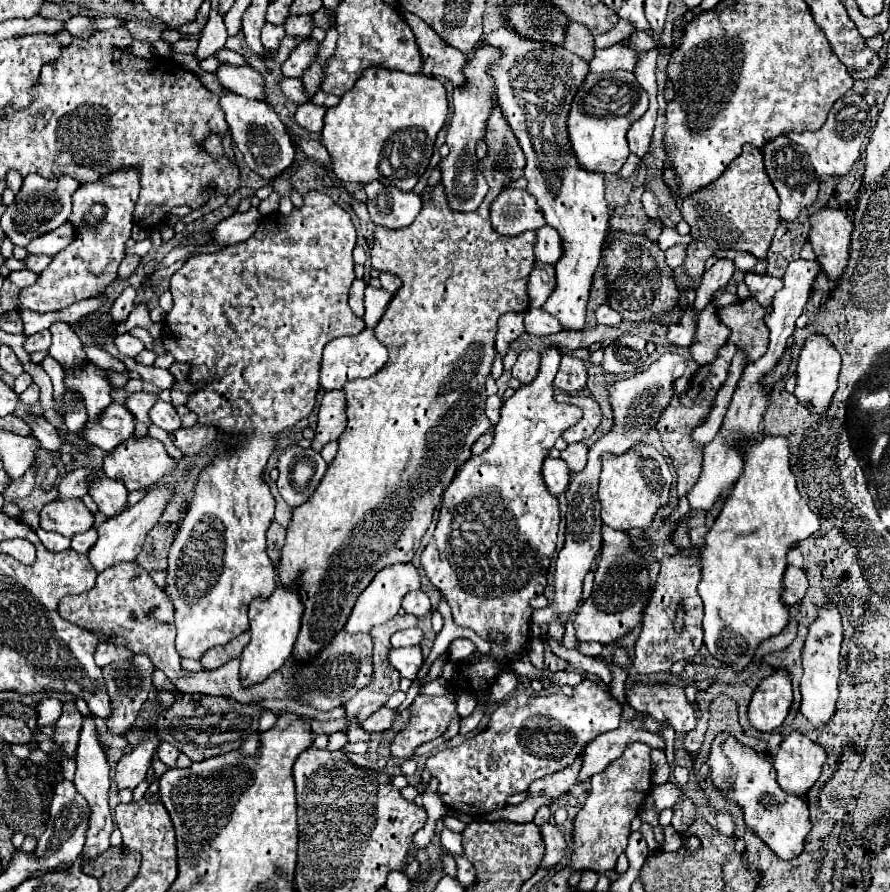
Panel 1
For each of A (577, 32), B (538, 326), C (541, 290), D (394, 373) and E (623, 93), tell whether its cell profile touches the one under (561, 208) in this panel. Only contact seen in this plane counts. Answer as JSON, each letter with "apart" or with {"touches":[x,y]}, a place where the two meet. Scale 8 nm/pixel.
{"A":{"touches":[576,54]},"B":{"touches":[554,317]},"C":{"touches":[553,289]},"D":{"touches":[515,136]},"E":{"touches":[569,137]}}

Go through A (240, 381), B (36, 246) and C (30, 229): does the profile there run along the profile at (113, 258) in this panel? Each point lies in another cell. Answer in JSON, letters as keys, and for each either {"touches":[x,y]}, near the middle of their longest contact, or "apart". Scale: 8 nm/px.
{"A":"apart","B":{"touches":[71,241]},"C":{"touches":[71,202]}}

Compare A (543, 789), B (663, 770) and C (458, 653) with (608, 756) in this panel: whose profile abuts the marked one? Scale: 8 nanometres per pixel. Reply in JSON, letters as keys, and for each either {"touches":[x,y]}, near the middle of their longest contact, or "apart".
{"A":{"touches":[579,769]},"B":{"touches":[659,748]},"C":"apart"}

